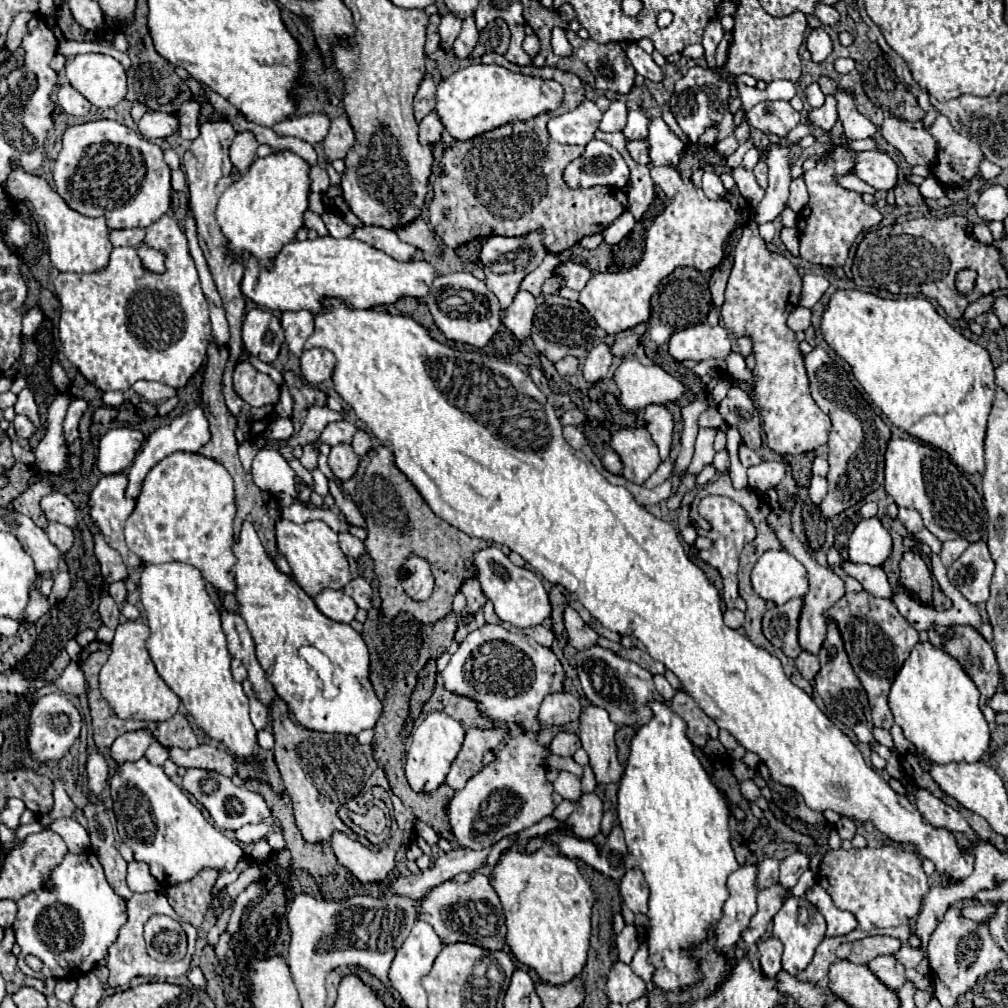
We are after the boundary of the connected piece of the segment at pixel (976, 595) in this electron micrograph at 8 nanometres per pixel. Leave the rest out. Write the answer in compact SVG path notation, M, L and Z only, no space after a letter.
M984 540L972 542L968 550L948 568L950 584L972 604L988 600L992 574L994 560Z

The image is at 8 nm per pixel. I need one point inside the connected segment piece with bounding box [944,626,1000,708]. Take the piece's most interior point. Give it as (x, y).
(968, 647)

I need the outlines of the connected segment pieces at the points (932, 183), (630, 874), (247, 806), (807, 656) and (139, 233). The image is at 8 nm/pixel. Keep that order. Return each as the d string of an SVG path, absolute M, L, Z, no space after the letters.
M932 176L924 178L924 182L918 186L918 190L920 190L920 194L924 198L934 198L934 200L938 200L938 198L942 198L946 194L944 188L940 188L940 184L936 184L936 180L932 180Z
M632 868L624 874L622 884L620 884L620 894L624 898L624 904L632 910L632 912L640 912L646 914L648 912L648 888L644 884L644 874L640 872L640 868Z
M188 768L184 774L184 780L182 780L182 786L210 812L212 820L216 822L216 826L220 830L238 830L244 824L258 824L270 816L270 808L258 792L252 792L248 788L238 788L232 784L230 778L226 778L218 772Z
M800 652L800 656L796 658L796 668L800 670L800 674L806 678L806 680L812 680L818 670L820 670L820 662L818 662L818 656L810 654L810 652Z
M130 228L130 230L110 230L110 242L112 246L136 246L142 242L146 232L142 228Z

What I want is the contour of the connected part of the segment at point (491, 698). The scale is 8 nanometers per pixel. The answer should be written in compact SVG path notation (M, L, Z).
M484 624L470 632L442 672L444 688L478 702L482 714L500 722L516 722L526 730L538 730L536 718L544 696L560 692L564 668L556 654L536 644L522 632L510 632L500 624Z

